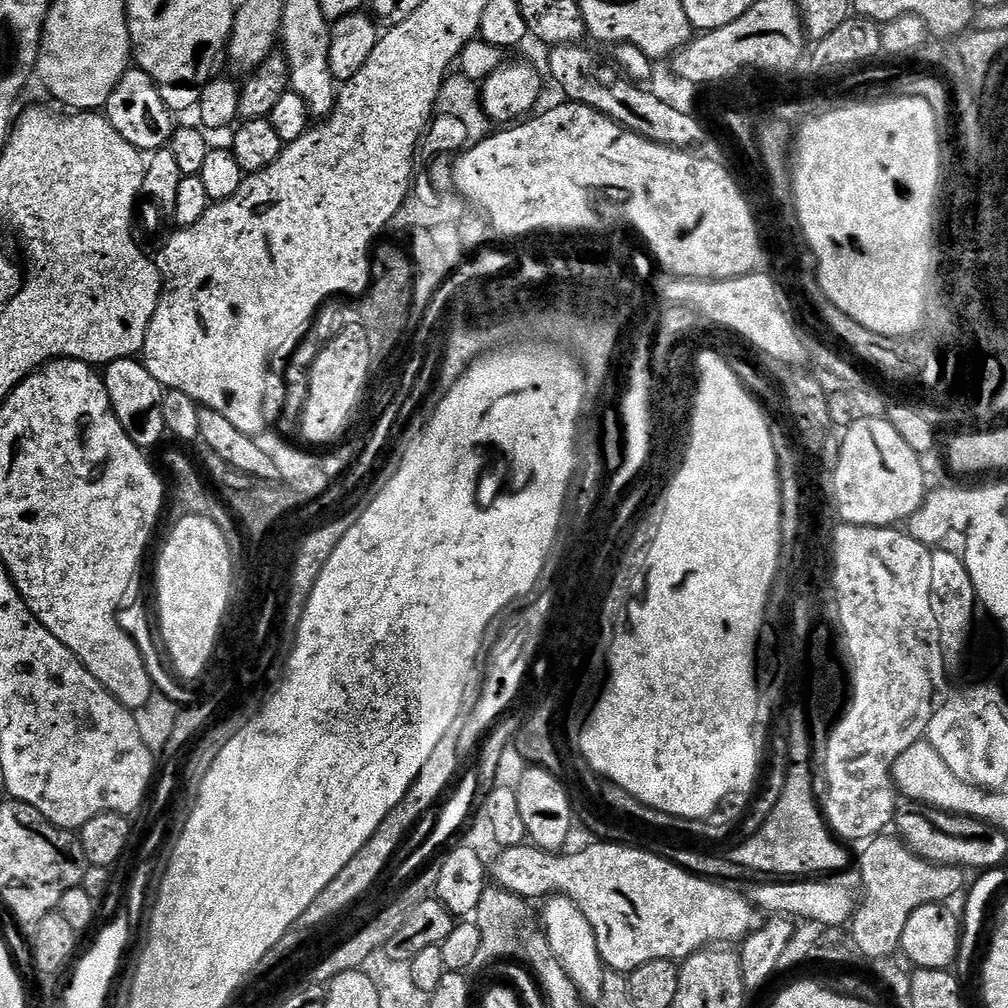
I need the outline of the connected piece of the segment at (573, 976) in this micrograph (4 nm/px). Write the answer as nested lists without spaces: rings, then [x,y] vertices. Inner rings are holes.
[[[567,896],[551,897],[544,906],[544,932],[548,935],[546,947],[554,950],[558,962],[562,962],[566,974],[570,974],[570,982],[578,986],[582,999],[589,1006],[599,1005],[603,1001],[602,982],[606,965],[598,954],[598,942],[590,922],[586,922],[586,914],[582,914],[582,910],[578,910],[578,906],[574,906]]]

